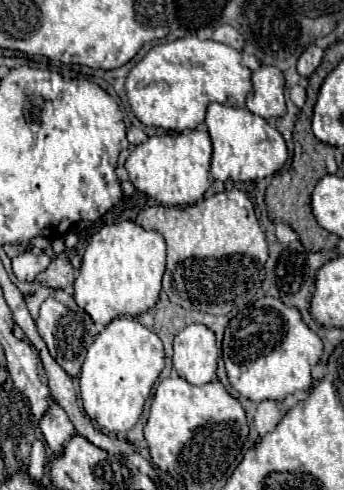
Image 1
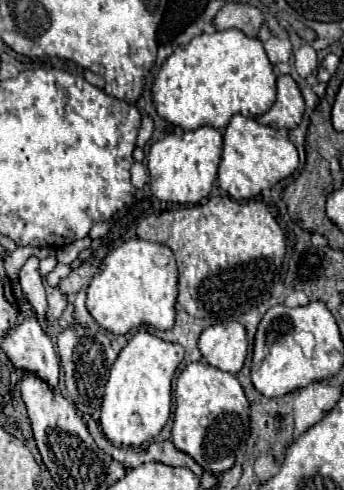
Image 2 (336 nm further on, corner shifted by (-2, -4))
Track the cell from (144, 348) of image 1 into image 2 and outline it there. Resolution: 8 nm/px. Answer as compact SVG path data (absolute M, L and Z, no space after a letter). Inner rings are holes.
M138 331L120 351L110 369L100 413L102 431L114 447L138 447L162 431L172 415L172 379L182 359L184 349L180 345L162 341L148 331Z

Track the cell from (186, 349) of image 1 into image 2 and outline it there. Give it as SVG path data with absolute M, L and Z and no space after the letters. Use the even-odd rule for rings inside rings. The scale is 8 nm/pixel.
M238 321L212 325L204 329L198 345L204 359L212 367L228 373L238 373L248 355L246 327Z

